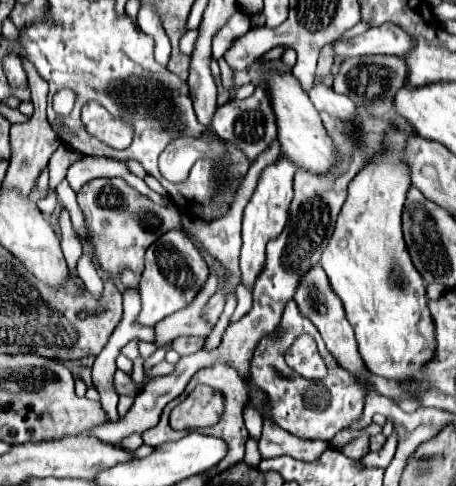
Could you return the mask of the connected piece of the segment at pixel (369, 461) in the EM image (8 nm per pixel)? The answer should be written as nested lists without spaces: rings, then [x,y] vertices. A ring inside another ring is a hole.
[[[393,432],[386,440],[384,446],[378,452],[368,452],[360,460],[356,460],[358,468],[386,468],[394,457],[397,439]]]

